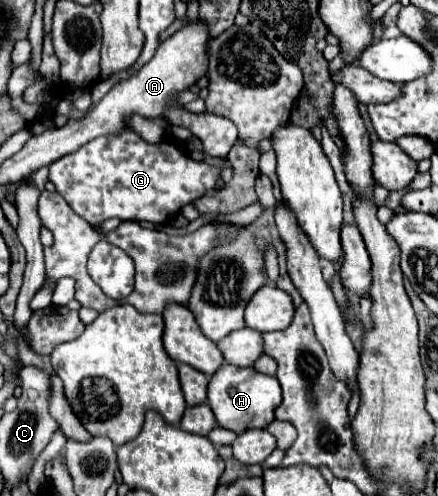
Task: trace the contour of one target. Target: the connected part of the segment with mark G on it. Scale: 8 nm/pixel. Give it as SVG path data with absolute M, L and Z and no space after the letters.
M133 130L99 136L49 166L49 180L55 184L57 192L97 234L103 234L101 222L109 218L169 224L185 204L213 190L217 176L217 168L207 162L191 160L185 148L173 142L161 146L147 144Z

